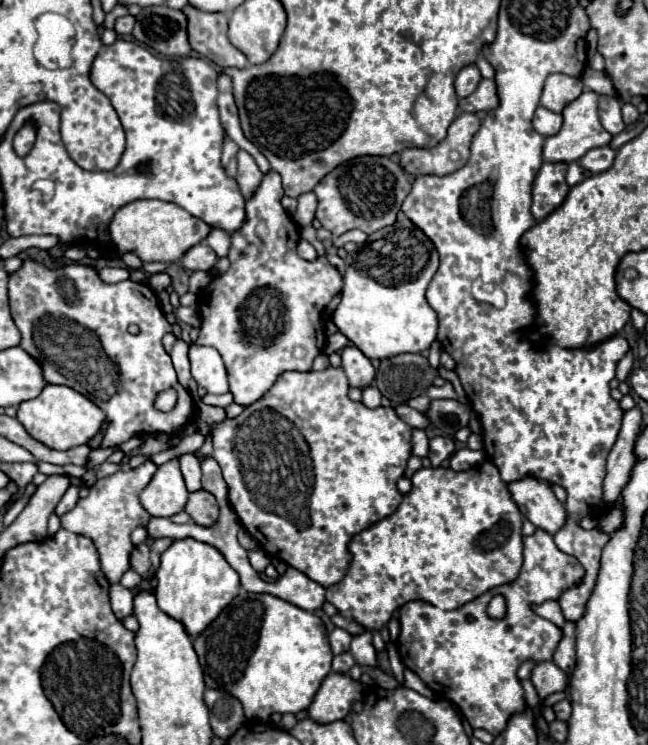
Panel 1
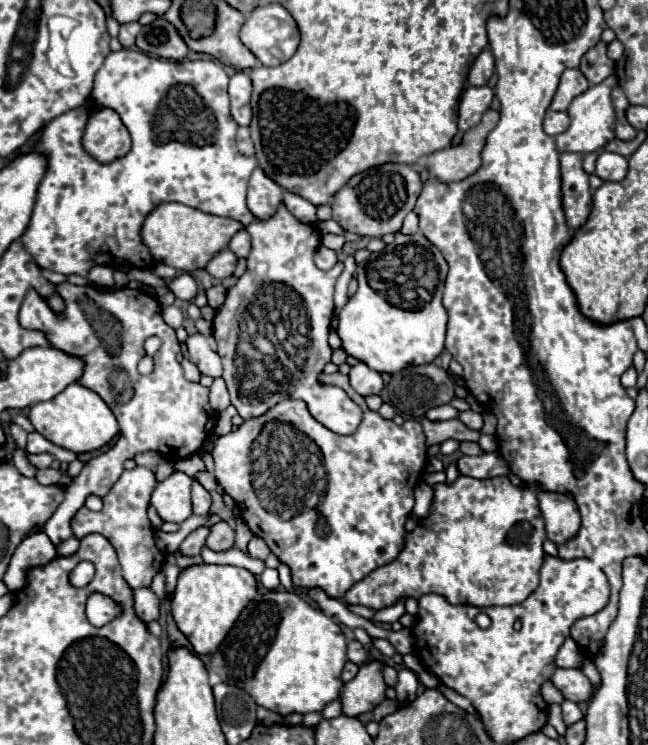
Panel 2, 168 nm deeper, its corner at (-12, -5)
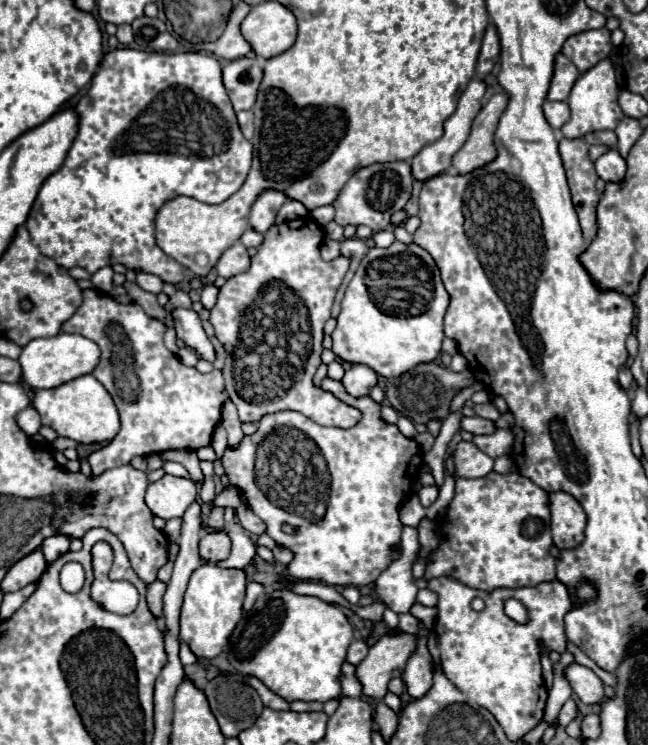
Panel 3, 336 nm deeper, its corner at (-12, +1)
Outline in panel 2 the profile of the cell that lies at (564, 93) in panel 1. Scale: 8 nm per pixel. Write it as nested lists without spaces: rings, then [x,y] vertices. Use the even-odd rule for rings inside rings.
[[[566,69],[560,77],[560,85],[558,91],[550,103],[552,111],[566,111],[568,105],[572,103],[572,99],[580,93],[584,93],[590,87],[590,83],[586,81],[586,77],[578,71],[578,69]]]

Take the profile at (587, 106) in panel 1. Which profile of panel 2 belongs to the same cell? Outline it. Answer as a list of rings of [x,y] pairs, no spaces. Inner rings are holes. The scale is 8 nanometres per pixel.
[[[610,75],[608,79],[604,79],[598,85],[592,85],[588,91],[580,93],[568,107],[568,115],[570,115],[570,127],[560,133],[556,137],[556,145],[558,151],[570,151],[570,153],[592,153],[592,151],[600,151],[608,141],[612,141],[614,135],[614,125],[616,125],[616,113],[614,113],[614,105],[610,99],[610,91],[616,85],[616,75]]]

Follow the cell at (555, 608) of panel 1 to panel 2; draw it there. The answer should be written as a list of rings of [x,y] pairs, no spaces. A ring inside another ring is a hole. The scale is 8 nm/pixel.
[[[568,637],[556,655],[556,666],[561,668],[580,668],[583,656],[578,653],[578,645]]]

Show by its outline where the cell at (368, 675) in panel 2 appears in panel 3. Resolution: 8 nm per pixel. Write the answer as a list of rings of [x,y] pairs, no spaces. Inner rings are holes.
[[[398,633],[382,635],[368,651],[366,659],[356,665],[356,677],[362,685],[362,693],[372,699],[384,699],[388,693],[388,681],[400,677],[410,653],[416,649],[416,637]]]

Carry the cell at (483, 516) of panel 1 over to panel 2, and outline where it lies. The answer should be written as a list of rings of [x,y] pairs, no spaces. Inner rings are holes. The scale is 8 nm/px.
[[[460,475],[452,485],[446,485],[446,483],[438,483],[434,485],[434,503],[432,503],[432,513],[422,519],[418,523],[418,527],[412,531],[412,533],[406,533],[406,545],[404,549],[400,551],[398,559],[376,569],[374,573],[370,573],[368,577],[364,577],[362,581],[358,581],[344,597],[344,601],[348,605],[366,605],[374,611],[382,609],[382,607],[388,607],[388,605],[394,605],[400,597],[422,597],[424,593],[438,593],[438,595],[444,595],[452,605],[476,605],[476,607],[484,607],[484,605],[516,605],[516,603],[522,603],[540,583],[540,567],[544,563],[544,551],[542,551],[542,543],[546,541],[546,531],[544,531],[544,521],[542,521],[542,515],[540,515],[540,509],[538,509],[538,497],[532,489],[528,487],[516,487],[508,481],[508,477],[494,477],[494,479],[486,479],[486,481],[478,481],[478,479],[472,479],[472,477],[464,477]]]

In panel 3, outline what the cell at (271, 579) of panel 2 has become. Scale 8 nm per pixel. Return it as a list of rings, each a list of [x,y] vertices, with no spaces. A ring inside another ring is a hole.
[[[252,582],[247,585],[246,588],[246,597],[244,598],[243,603],[243,612],[248,613],[252,609],[252,605],[264,593],[265,589],[263,585],[257,582]]]

